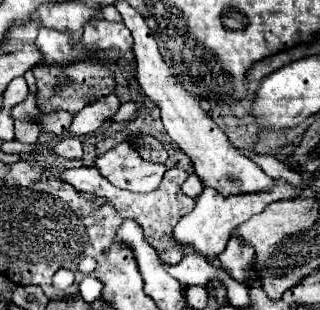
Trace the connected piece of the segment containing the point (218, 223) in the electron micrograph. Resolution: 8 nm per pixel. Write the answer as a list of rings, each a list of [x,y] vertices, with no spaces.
[[[277,180],[275,188],[267,190],[267,192],[259,192],[259,196],[219,196],[219,192],[215,192],[215,188],[205,188],[199,198],[195,200],[195,208],[185,214],[177,226],[173,228],[173,240],[179,242],[181,246],[189,246],[195,252],[199,252],[205,258],[217,258],[223,250],[225,244],[231,238],[231,232],[245,220],[249,220],[253,214],[261,212],[267,204],[277,202],[277,200],[287,200],[287,198],[295,198],[303,192],[303,188],[293,188],[291,184],[287,184],[285,180]]]

